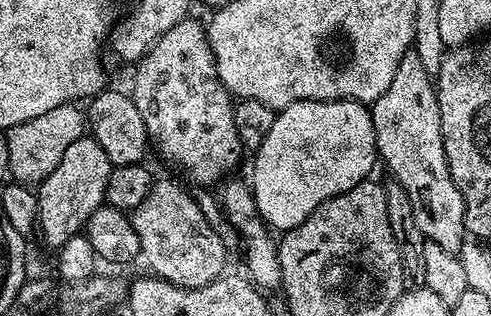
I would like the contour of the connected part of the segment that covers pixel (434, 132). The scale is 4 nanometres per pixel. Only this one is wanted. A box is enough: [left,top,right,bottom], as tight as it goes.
[371,51,467,254]

